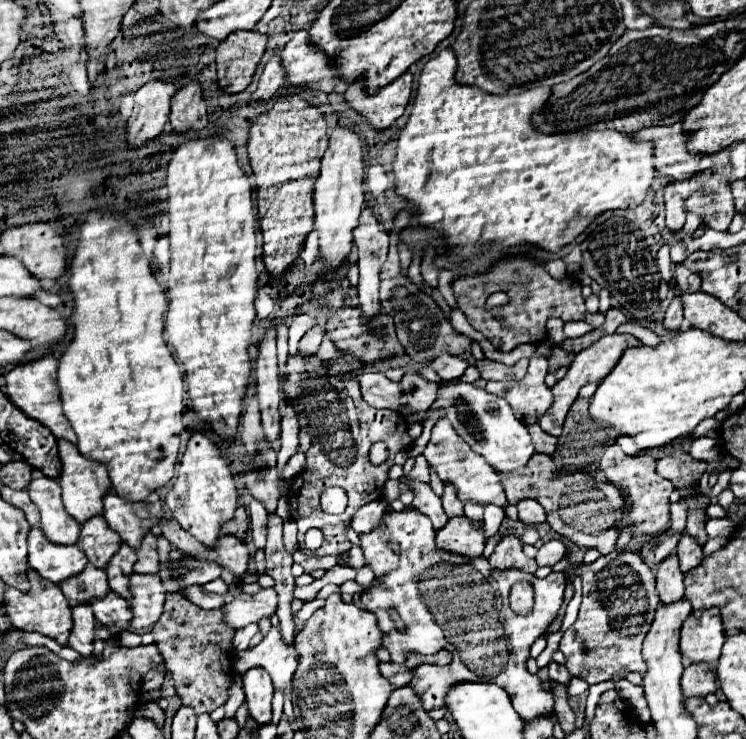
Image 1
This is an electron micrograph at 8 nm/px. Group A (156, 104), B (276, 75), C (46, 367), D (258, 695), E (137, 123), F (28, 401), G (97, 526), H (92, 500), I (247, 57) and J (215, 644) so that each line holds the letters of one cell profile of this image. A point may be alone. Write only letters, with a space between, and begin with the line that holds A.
A E
B
C F
D
G
H
I
J

